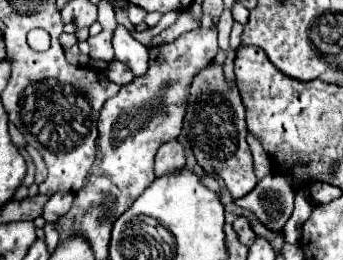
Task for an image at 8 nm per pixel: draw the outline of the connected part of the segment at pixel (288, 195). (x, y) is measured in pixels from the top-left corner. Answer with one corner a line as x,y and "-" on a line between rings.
268,174
236,204
250,210
272,232
282,232
294,210
294,188
284,176

